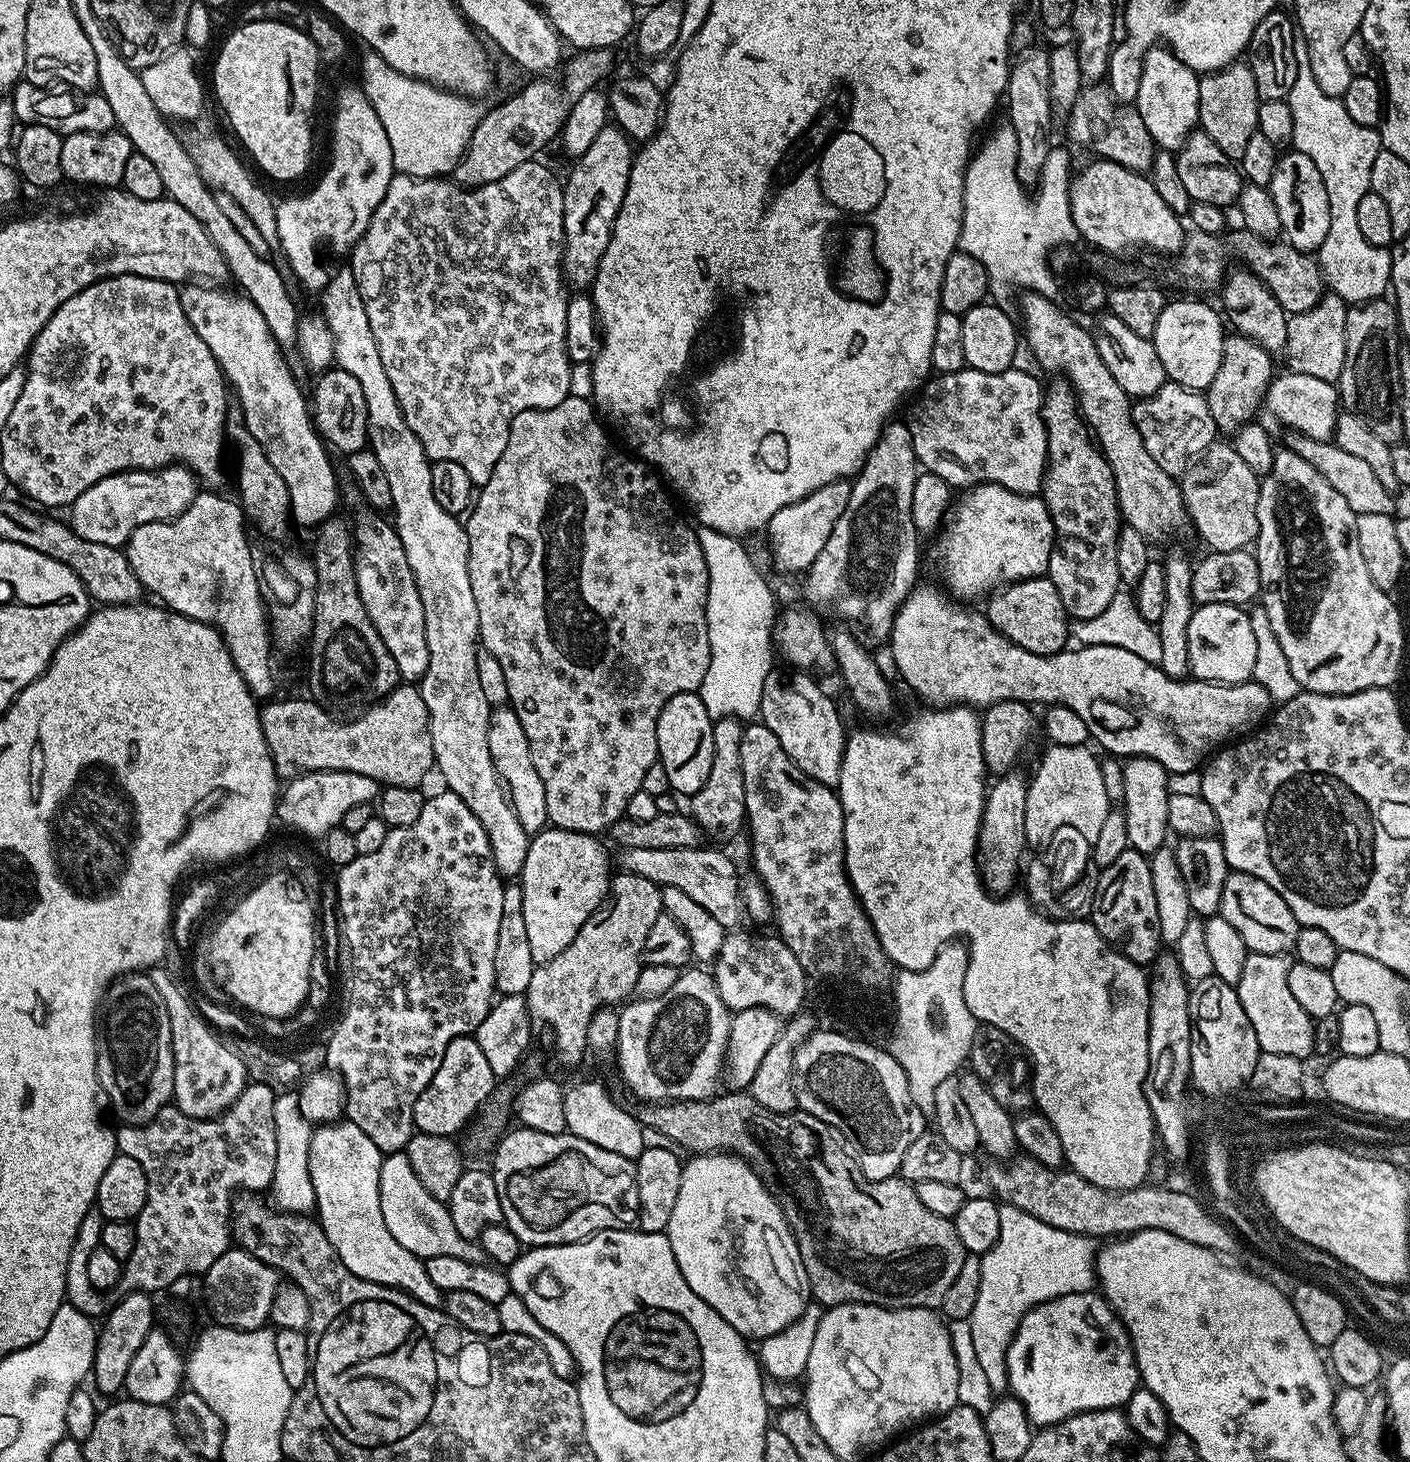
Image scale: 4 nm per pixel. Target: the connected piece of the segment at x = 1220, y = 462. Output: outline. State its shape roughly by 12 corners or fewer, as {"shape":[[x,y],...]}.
{"shape":[[1227,443],[1178,480],[1213,552],[1259,534],[1261,477]]}

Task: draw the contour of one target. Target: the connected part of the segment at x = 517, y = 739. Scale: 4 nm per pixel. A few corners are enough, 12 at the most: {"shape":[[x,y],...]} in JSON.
{"shape":[[511,706],[492,708],[486,742],[529,834],[548,824],[546,786]]}

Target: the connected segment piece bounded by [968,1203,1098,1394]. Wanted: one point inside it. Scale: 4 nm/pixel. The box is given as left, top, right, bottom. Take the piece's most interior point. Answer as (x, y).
(1031, 1264)

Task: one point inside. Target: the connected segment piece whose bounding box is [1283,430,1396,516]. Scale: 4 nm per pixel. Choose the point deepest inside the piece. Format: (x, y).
(1351, 476)

